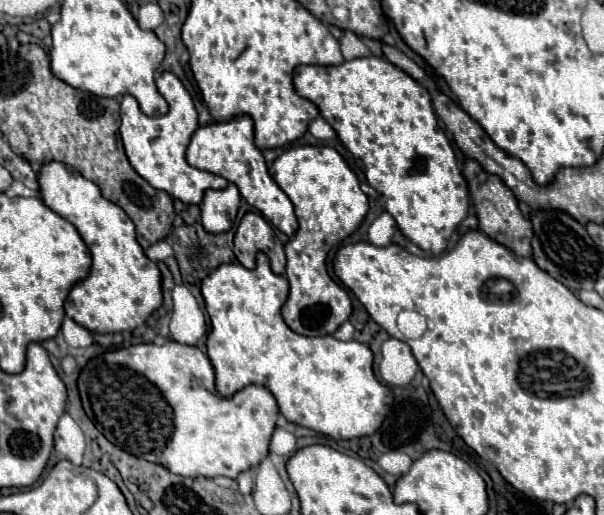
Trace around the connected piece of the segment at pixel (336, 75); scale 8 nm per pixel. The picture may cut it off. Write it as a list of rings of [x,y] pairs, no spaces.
[[[373,55],[351,59],[337,67],[299,65],[293,73],[293,83],[301,97],[319,107],[321,115],[337,131],[343,145],[363,163],[363,173],[369,185],[379,193],[387,213],[397,221],[401,233],[423,251],[433,255],[445,251],[453,231],[467,217],[469,191],[457,165],[455,151],[439,127],[427,89],[387,59]]]

